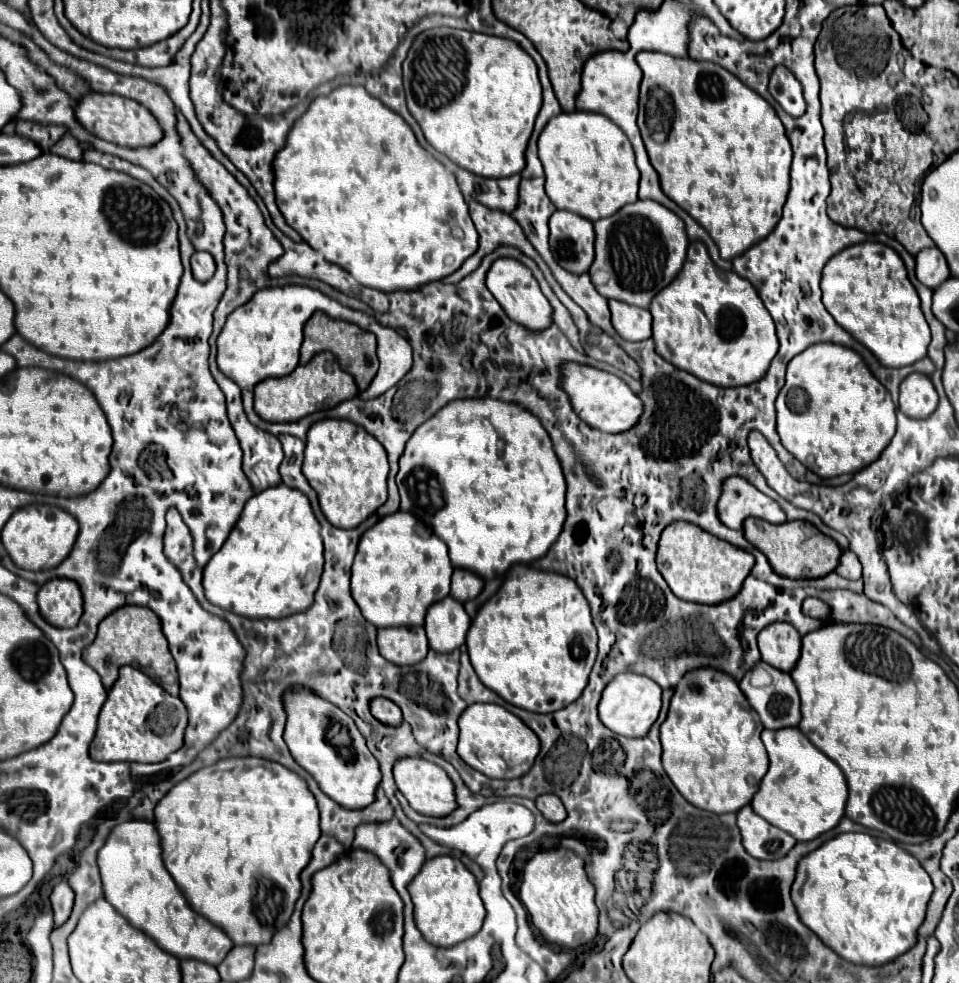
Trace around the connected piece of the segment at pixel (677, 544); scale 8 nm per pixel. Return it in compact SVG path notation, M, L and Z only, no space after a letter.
M674 521L662 531L656 551L656 565L678 599L716 605L740 591L744 579L754 567L754 557L724 539L704 533L694 523Z

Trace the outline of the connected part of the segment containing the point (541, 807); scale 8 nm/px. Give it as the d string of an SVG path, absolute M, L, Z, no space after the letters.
M552 793L538 795L536 797L536 807L552 823L558 823L558 821L562 821L566 817L566 809L564 809L562 801L556 795L552 795Z

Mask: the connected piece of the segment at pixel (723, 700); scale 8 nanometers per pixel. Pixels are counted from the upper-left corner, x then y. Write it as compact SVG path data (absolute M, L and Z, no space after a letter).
M696 667L696 671L688 671L688 675L684 675L684 679L680 679L676 685L670 699L668 717L660 727L664 771L676 789L684 795L684 799L696 807L710 813L738 813L752 801L762 777L768 771L768 755L760 739L762 729L764 725L760 723L760 717L732 675L714 667Z

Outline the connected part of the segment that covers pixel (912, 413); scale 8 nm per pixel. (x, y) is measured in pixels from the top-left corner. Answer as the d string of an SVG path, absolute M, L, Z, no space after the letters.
M910 373L900 385L900 411L912 419L924 419L934 413L938 393L924 373Z

